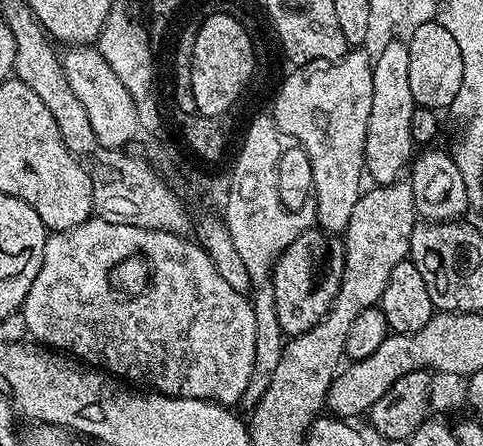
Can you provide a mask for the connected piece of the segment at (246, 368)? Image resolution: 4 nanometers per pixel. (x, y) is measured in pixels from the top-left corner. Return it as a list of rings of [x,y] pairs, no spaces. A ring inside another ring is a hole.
[[[95,215],[89,217],[87,221],[83,221],[78,227],[53,232],[44,248],[42,267],[38,267],[38,275],[34,275],[34,283],[30,283],[30,291],[24,300],[22,312],[26,319],[28,337],[35,339],[41,346],[47,347],[49,350],[71,355],[75,360],[83,361],[84,364],[93,366],[117,379],[135,383],[140,387],[147,387],[149,390],[164,394],[165,397],[202,399],[203,401],[215,401],[217,405],[225,407],[235,406],[242,399],[246,383],[250,380],[250,371],[254,368],[255,315],[252,303],[245,294],[234,291],[234,288],[230,287],[225,279],[222,279],[203,246],[192,239],[187,241],[186,238],[187,236],[167,233],[161,229],[139,229],[133,225],[110,223]],[[137,255],[146,262],[150,270],[150,280],[145,284],[143,293],[121,299],[110,284],[112,266],[122,263],[127,257]]]

